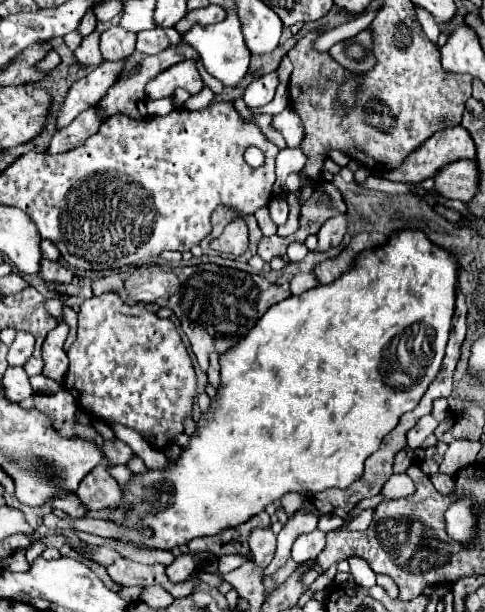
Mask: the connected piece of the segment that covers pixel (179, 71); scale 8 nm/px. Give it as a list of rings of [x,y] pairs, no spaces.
[[[186,60],[180,62],[166,72],[160,72],[148,86],[146,86],[146,98],[156,100],[156,98],[168,98],[174,94],[174,90],[184,88],[190,94],[196,94],[204,88],[198,64],[196,60]]]

